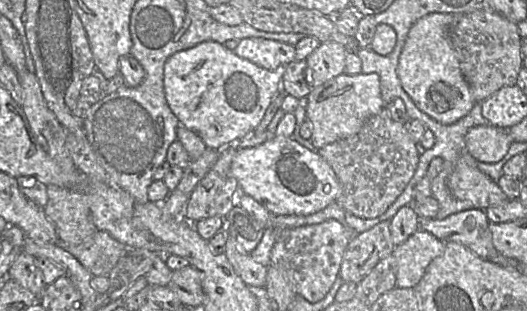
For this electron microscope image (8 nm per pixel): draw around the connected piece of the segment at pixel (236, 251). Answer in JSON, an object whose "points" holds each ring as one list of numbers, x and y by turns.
{"points":[[228,235,225,245,225,255,232,265,235,273,249,287,266,287,268,267,256,262,244,252,236,239]]}

